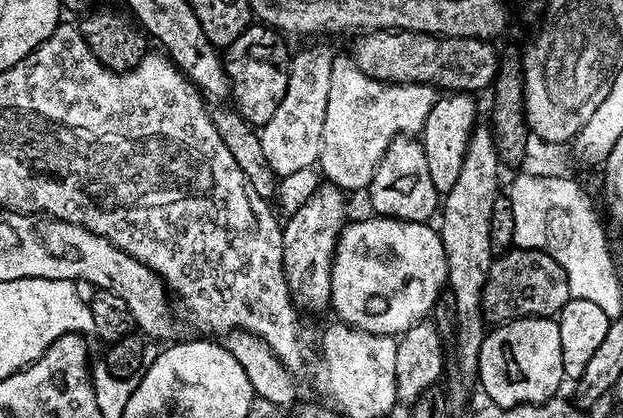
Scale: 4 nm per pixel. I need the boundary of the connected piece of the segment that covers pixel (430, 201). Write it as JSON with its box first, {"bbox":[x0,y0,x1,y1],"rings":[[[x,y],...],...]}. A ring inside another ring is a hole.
{"bbox":[368,138,440,222],"rings":[[[399,138],[390,143],[384,158],[373,169],[368,195],[371,206],[378,211],[375,213],[382,218],[426,222],[433,212],[435,215],[440,193],[432,186],[432,178],[428,178],[428,162],[417,139]]]}

